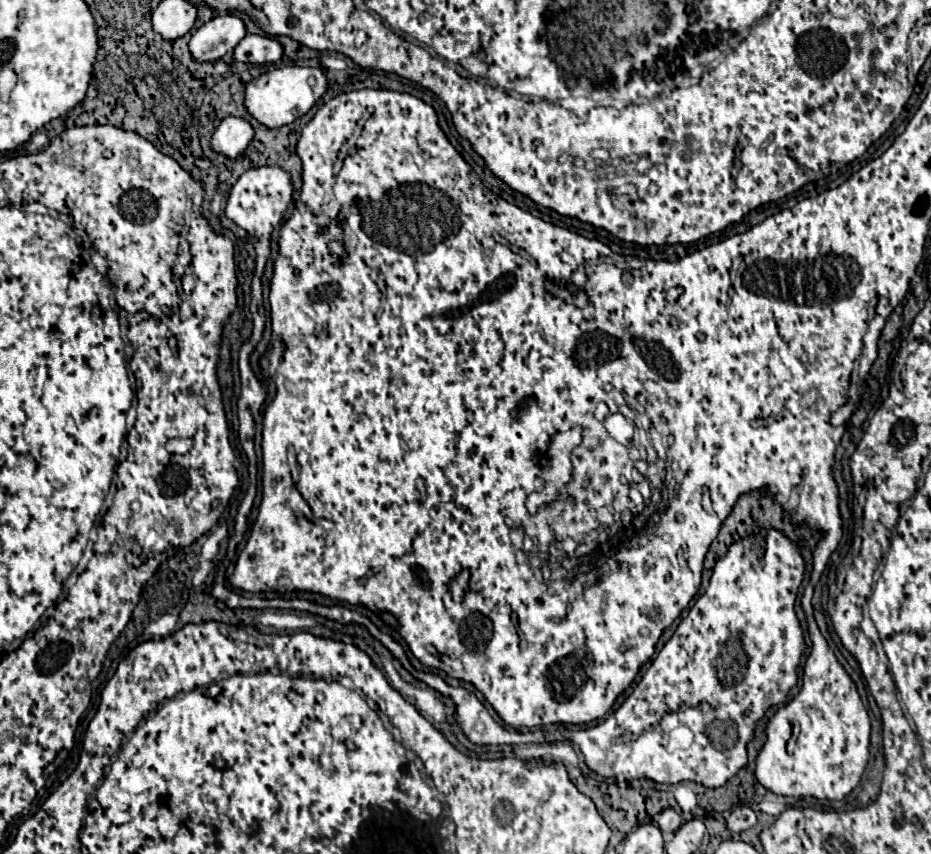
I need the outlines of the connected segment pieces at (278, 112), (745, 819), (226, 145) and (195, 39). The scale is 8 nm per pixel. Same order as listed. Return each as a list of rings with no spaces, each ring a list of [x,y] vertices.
[[[300,66],[276,68],[272,72],[260,74],[258,78],[246,84],[244,106],[264,128],[280,128],[304,116],[322,98],[326,88],[328,82],[320,68],[300,68]]]
[[[738,806],[730,812],[730,816],[726,819],[727,827],[734,832],[742,832],[748,830],[750,826],[756,824],[756,812],[748,806]]]
[[[228,116],[212,134],[210,148],[224,158],[236,158],[246,150],[252,136],[254,136],[254,130],[248,122]]]
[[[234,14],[216,16],[202,24],[190,38],[188,50],[198,62],[214,62],[234,50],[246,36],[246,26]]]

